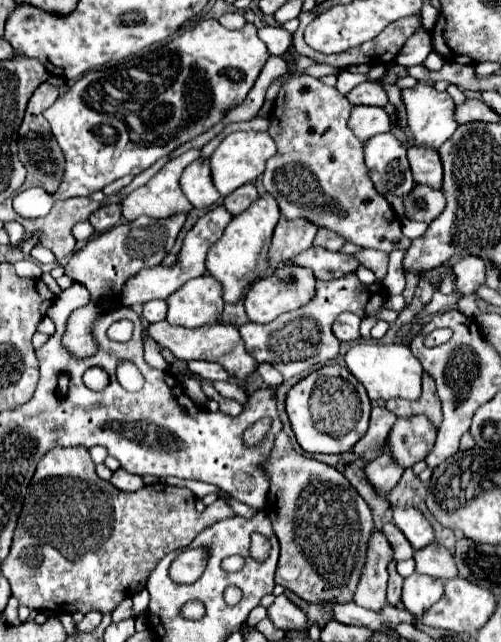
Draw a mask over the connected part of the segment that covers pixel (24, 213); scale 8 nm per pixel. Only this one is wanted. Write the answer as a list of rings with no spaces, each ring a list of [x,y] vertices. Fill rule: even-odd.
[[[204,19],[196,27],[186,29],[184,33],[168,41],[162,49],[154,49],[154,53],[132,57],[130,61],[118,63],[104,71],[90,71],[82,75],[46,111],[46,119],[52,125],[52,133],[66,157],[66,173],[60,189],[50,195],[39,187],[29,188],[13,199],[14,210],[24,218],[43,217],[50,212],[56,200],[92,195],[94,191],[104,189],[108,183],[124,175],[138,175],[138,171],[152,167],[160,157],[172,153],[182,143],[192,141],[196,135],[202,135],[204,131],[220,123],[222,117],[246,97],[248,89],[258,79],[268,57],[268,49],[258,39],[256,27],[252,23],[246,23],[238,31],[228,31],[216,19]],[[118,117],[140,117],[142,125],[146,127],[142,139],[132,137],[132,129],[128,127],[128,123]],[[100,125],[114,127],[116,135],[112,139],[104,139],[100,135]]]

